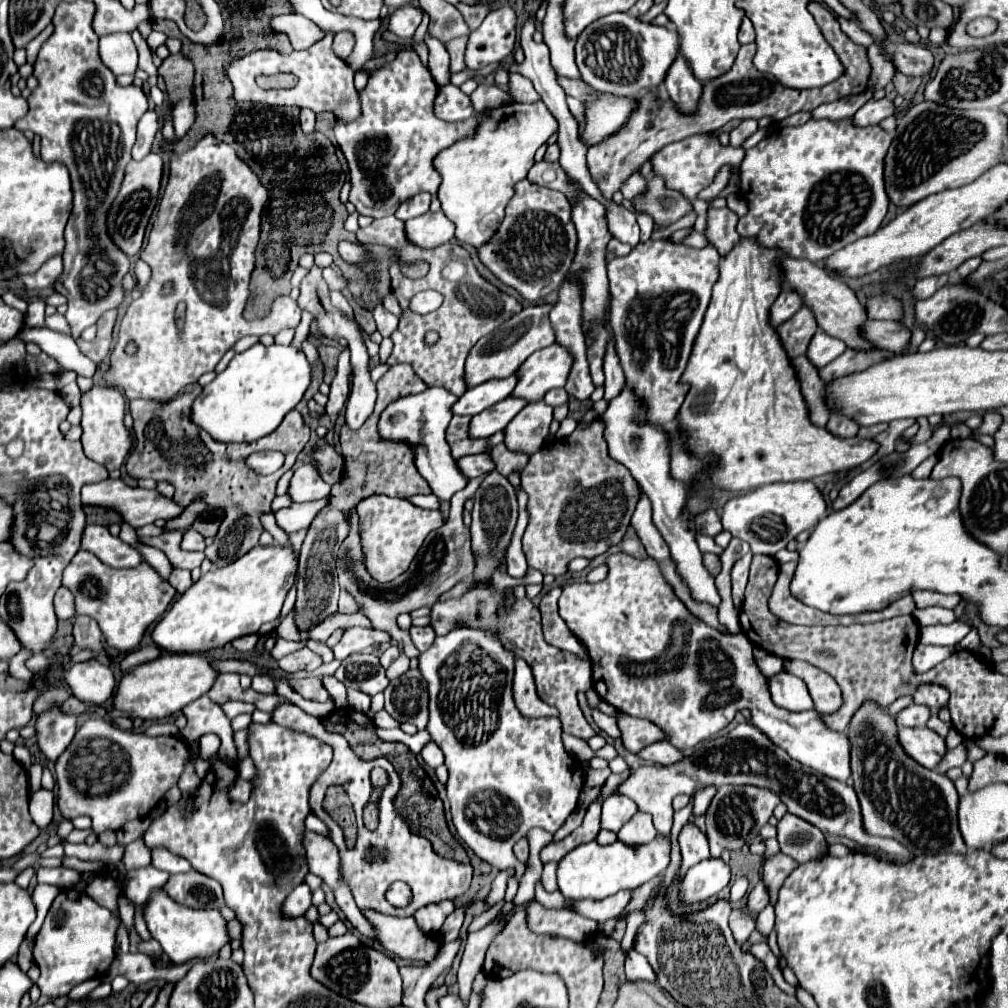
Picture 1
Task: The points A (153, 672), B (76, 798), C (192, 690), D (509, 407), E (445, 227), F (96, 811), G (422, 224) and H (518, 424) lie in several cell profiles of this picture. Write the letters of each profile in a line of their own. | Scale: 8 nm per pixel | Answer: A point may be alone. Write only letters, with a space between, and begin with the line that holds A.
A C
B F
D
E G
H

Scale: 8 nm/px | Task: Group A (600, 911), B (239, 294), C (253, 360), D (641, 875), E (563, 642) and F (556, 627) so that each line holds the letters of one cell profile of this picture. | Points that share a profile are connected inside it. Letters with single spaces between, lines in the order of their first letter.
A
B
C
D
E F

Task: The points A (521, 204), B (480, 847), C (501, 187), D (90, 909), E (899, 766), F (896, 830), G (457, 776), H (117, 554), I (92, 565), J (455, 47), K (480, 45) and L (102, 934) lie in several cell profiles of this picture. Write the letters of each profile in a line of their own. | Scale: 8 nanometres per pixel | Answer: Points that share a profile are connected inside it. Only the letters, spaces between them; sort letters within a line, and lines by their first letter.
A
B G
C
D L
E F
H
I
J
K

